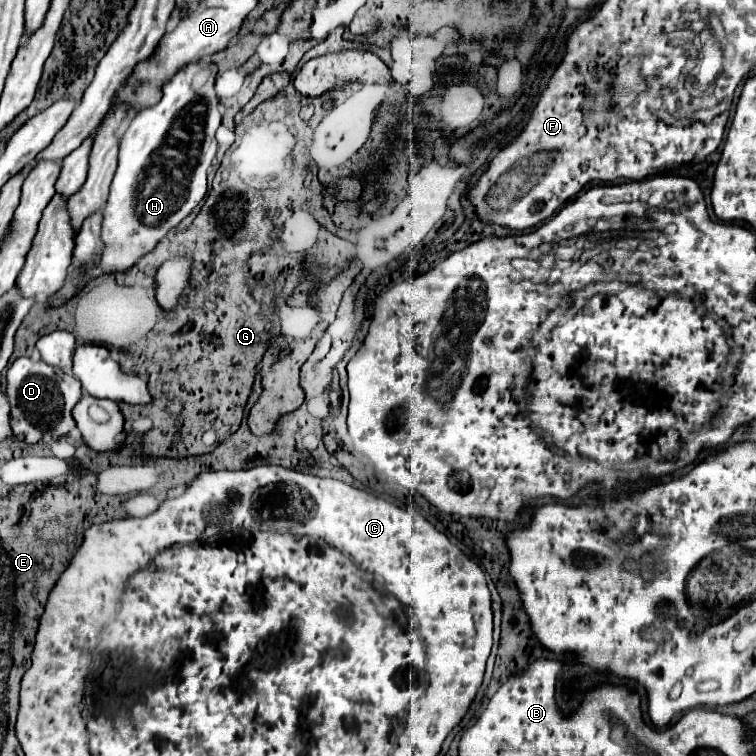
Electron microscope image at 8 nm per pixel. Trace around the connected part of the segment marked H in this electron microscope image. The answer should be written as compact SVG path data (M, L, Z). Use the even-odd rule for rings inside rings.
M189 62L181 70L177 70L167 82L161 86L161 100L155 106L139 108L119 146L119 166L115 178L111 182L111 194L107 206L103 208L103 242L107 250L103 254L99 272L125 272L131 268L143 254L147 254L169 228L177 226L205 196L207 192L207 178L205 172L215 158L217 142L215 130L221 126L221 112L219 100L213 90L217 66L213 62Z

